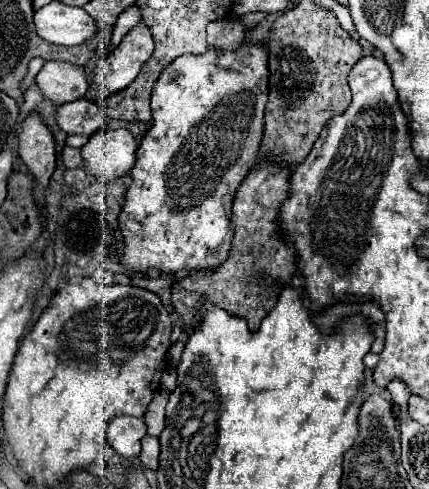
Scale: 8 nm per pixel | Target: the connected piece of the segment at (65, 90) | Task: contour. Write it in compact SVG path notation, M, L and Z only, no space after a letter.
M46 62L36 76L36 86L46 100L60 106L84 96L88 90L88 80L84 68L66 62Z

